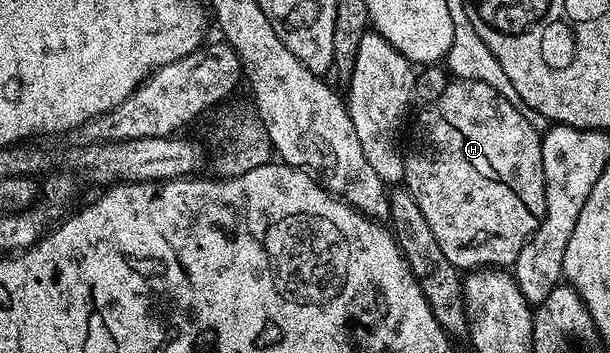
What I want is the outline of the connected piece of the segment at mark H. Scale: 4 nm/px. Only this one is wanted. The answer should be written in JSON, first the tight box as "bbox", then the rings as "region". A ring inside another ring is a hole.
{"bbox":[403,78,546,272],"region":[[[462,78],[449,81],[446,92],[438,96],[438,100],[427,103],[424,110],[416,118],[412,126],[412,139],[407,139],[404,155],[404,180],[403,185],[412,194],[418,208],[422,210],[422,216],[426,218],[434,237],[438,240],[438,247],[442,248],[450,264],[456,266],[460,272],[471,272],[481,268],[508,268],[518,260],[518,252],[532,238],[532,234],[540,227],[540,221],[546,212],[546,184],[542,172],[542,144],[540,143],[541,131],[535,130],[530,124],[527,113],[512,98],[503,98],[490,84]]]}

